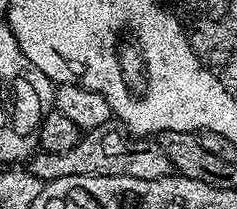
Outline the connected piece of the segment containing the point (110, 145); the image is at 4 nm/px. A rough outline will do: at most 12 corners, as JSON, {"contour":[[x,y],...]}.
{"contour":[[111,121],[64,153],[39,150],[28,170],[60,177],[171,174],[164,149]]}

